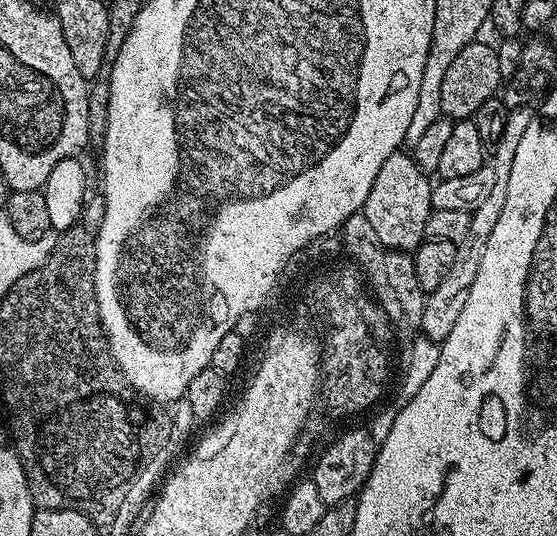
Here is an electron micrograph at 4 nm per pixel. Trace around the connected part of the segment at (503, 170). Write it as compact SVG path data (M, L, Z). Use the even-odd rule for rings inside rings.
M522 104L517 110L510 110L507 116L507 128L503 128L503 136L495 144L497 155L492 155L491 165L495 168L495 184L491 196L479 204L470 216L470 232L462 243L457 244L455 264L451 264L451 272L447 272L447 280L439 284L439 288L428 291L425 295L425 307L423 308L423 320L420 333L430 341L440 344L450 334L452 326L459 320L463 309L463 303L467 301L467 292L471 292L471 284L475 284L475 276L479 272L479 260L483 260L483 248L487 248L487 239L499 221L499 215L503 213L503 203L507 201L507 180L511 176L511 160L515 160L515 148L519 148L519 140L523 140L523 132L531 124L535 117L535 110L529 104Z

